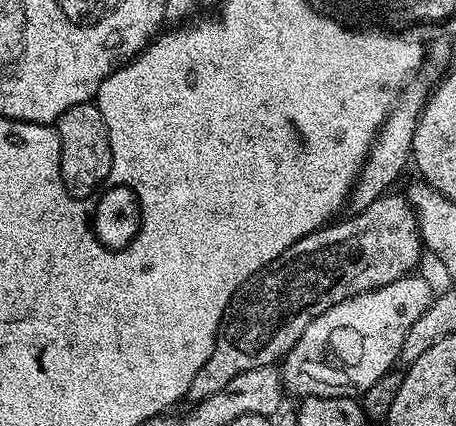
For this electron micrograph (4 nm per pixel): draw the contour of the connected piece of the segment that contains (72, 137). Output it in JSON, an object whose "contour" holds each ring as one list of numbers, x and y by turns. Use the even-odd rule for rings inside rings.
{"contour":[[83,102,67,109,56,121,60,138,60,175,63,186,75,199,89,199,103,185,112,167,107,121,95,103]]}

